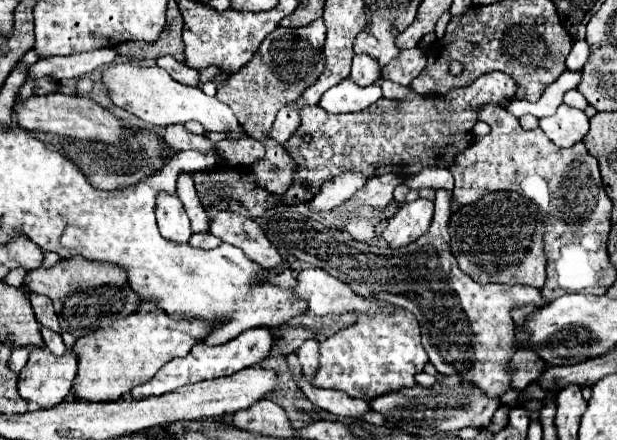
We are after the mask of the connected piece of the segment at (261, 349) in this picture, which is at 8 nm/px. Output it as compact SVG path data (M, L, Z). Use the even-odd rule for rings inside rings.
M261 329L245 331L237 339L231 339L229 343L217 345L217 347L209 347L209 345L199 341L193 345L193 349L189 351L187 357L173 359L173 361L165 363L165 367L161 367L153 379L149 379L145 385L137 385L131 391L131 397L141 399L141 397L149 397L149 395L165 395L167 391L173 391L173 389L183 387L183 385L191 385L191 383L205 381L205 379L217 379L217 377L233 375L233 373L247 369L247 367L255 367L263 359L267 359L271 345L273 345L273 337L269 335L269 331L261 331Z

